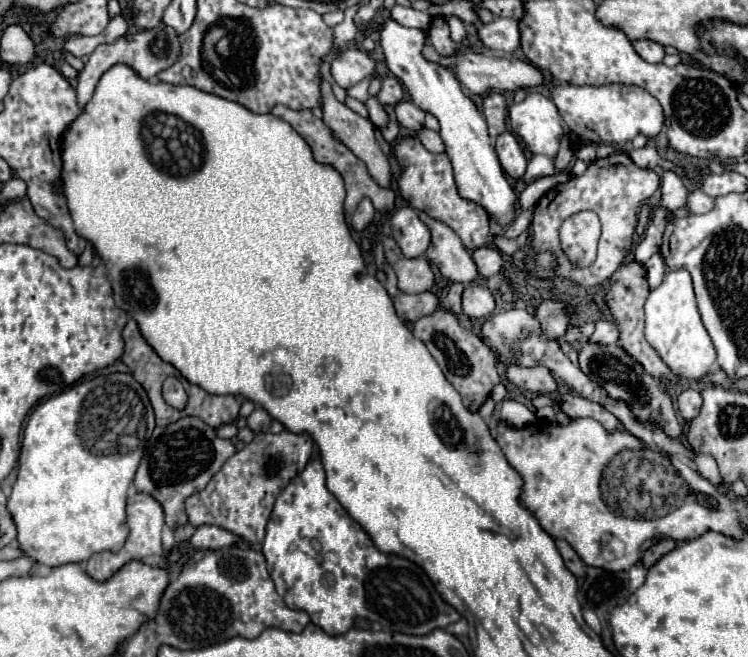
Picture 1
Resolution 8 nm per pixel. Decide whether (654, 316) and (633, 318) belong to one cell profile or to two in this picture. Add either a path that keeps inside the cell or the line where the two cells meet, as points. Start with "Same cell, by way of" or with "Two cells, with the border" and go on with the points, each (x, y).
Two cells, with the border (650, 290), (644, 306), (645, 339), (659, 353), (661, 359), (671, 368), (671, 371), (674, 371), (682, 378), (683, 382)

